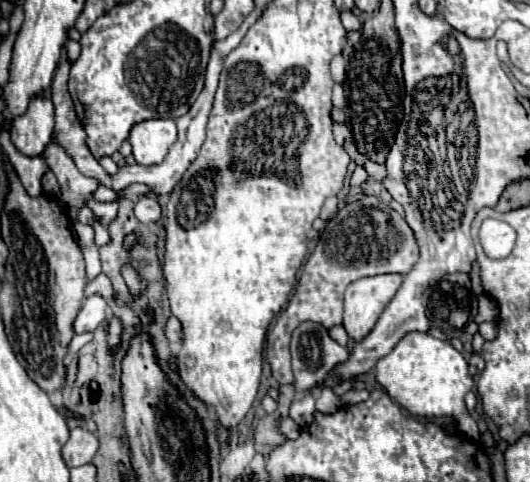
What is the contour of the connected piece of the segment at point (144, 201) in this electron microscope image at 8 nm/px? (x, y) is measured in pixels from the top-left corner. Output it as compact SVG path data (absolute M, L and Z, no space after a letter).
M140 197L136 201L136 207L134 207L134 215L140 223L144 225L152 225L160 219L160 205L154 197Z

